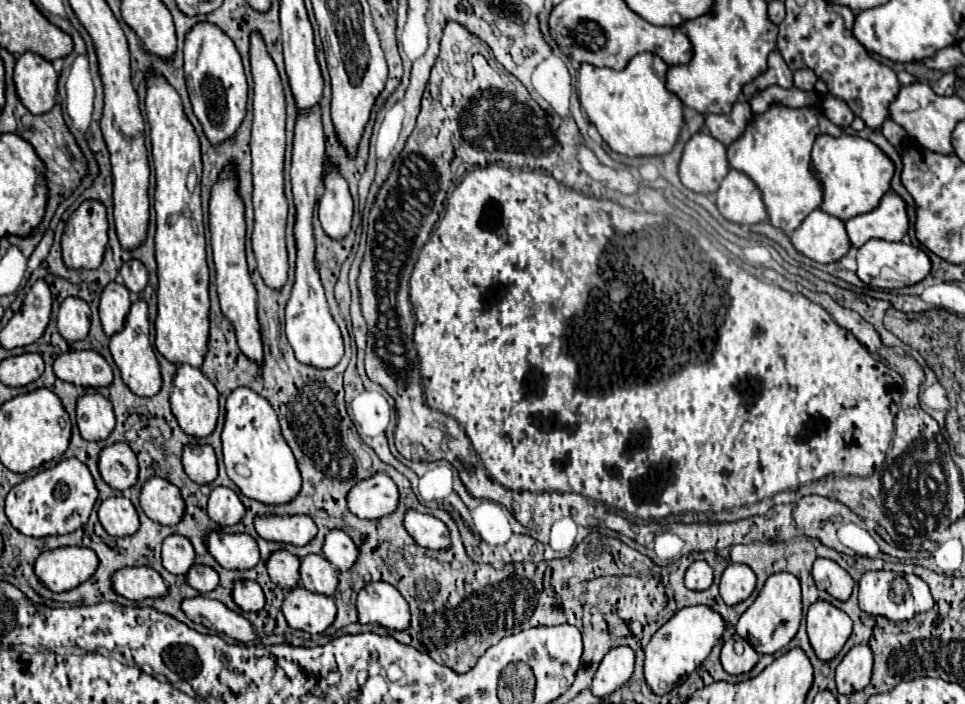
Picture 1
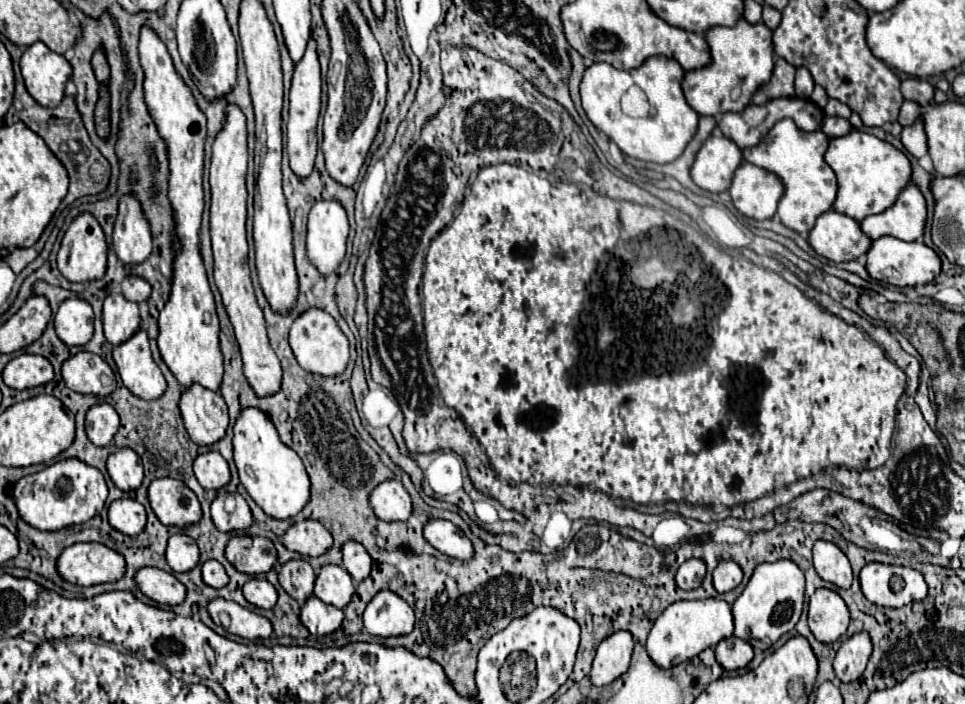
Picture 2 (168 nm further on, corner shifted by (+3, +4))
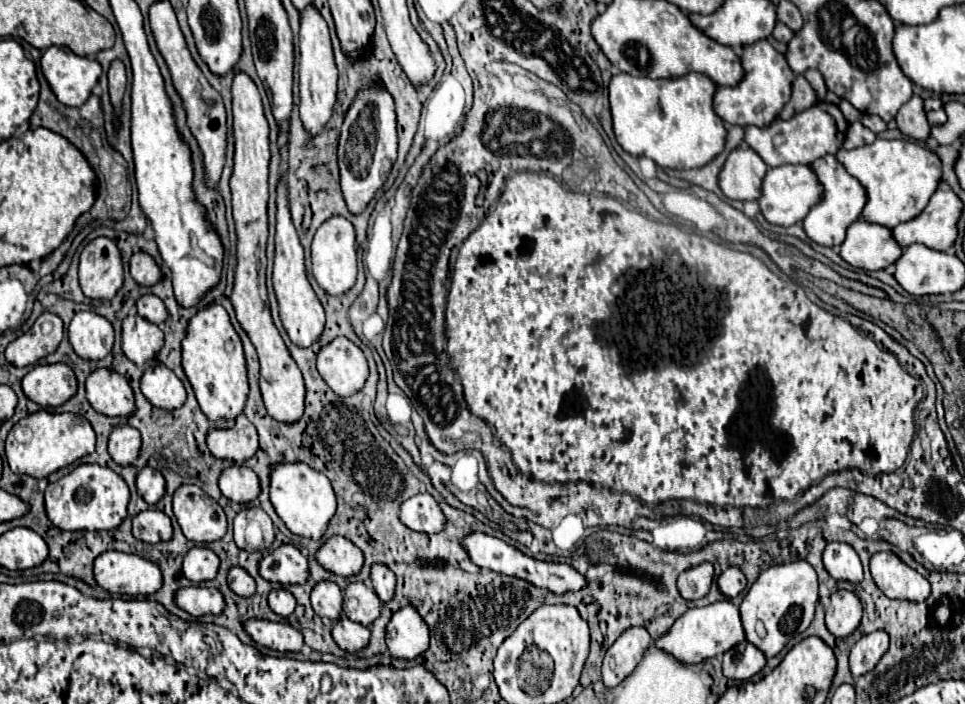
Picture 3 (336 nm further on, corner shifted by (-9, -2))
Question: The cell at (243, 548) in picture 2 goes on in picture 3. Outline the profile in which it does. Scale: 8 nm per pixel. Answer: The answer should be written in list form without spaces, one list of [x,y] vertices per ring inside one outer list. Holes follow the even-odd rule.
[[[281,545],[279,549],[265,555],[259,563],[259,573],[271,583],[291,585],[305,583],[309,579],[307,557],[293,545]]]

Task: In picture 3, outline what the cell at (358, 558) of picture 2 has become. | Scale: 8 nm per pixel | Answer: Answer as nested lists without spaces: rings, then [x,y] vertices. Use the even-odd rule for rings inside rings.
[[[373,565],[371,569],[371,581],[373,581],[373,587],[375,587],[375,593],[379,595],[379,599],[383,603],[387,603],[389,599],[393,599],[395,595],[395,573],[385,567],[385,565]]]

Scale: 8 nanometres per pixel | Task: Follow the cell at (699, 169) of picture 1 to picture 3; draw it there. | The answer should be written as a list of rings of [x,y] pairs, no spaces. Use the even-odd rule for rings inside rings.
[[[747,145],[737,147],[725,161],[719,173],[719,185],[729,199],[757,201],[761,197],[761,183],[767,173],[767,163]]]

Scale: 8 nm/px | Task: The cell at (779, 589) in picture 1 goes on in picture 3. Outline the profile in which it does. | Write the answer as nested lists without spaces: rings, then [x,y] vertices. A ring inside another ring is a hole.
[[[795,561],[787,565],[775,565],[765,569],[757,581],[751,585],[741,603],[741,621],[745,629],[745,637],[757,649],[763,651],[765,657],[775,657],[795,633],[803,633],[815,615],[817,605],[817,573],[807,561]],[[755,621],[763,621],[767,635],[759,639],[755,633]]]

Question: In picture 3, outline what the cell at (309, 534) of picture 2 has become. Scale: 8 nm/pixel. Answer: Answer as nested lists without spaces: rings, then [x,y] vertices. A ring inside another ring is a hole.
[[[331,537],[317,551],[317,561],[331,573],[341,577],[357,575],[363,567],[363,551],[345,537]]]

